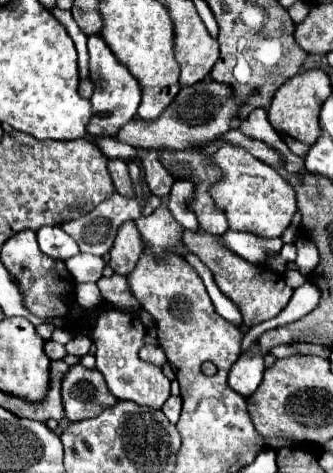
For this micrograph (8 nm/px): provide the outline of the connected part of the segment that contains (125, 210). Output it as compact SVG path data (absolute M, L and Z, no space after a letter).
M112 192L102 204L98 204L92 212L76 218L76 220L70 220L70 222L64 222L62 224L62 230L68 232L80 246L80 252L88 252L88 254L94 254L94 256L104 256L108 254L108 250L112 248L112 242L116 238L116 232L118 232L118 226L126 220L136 220L136 218L142 218L142 202L138 198L138 194L134 192L132 196L122 196L120 192Z

